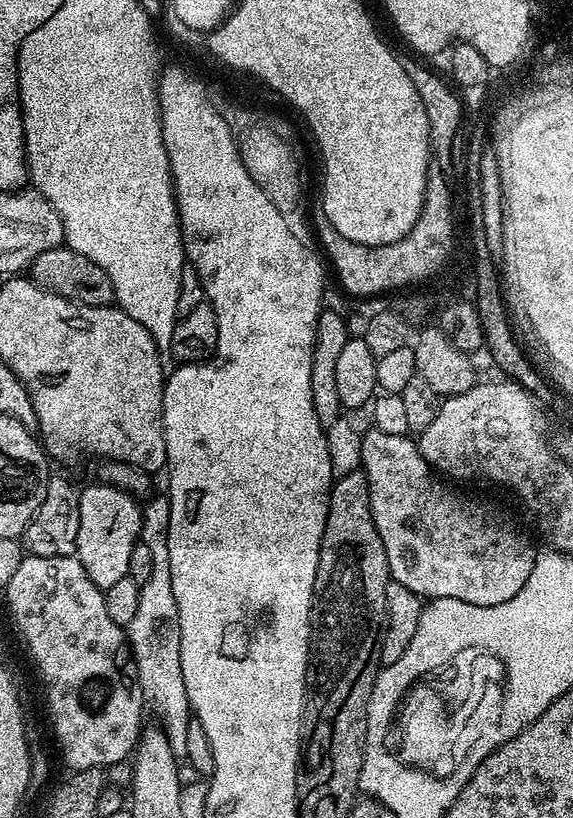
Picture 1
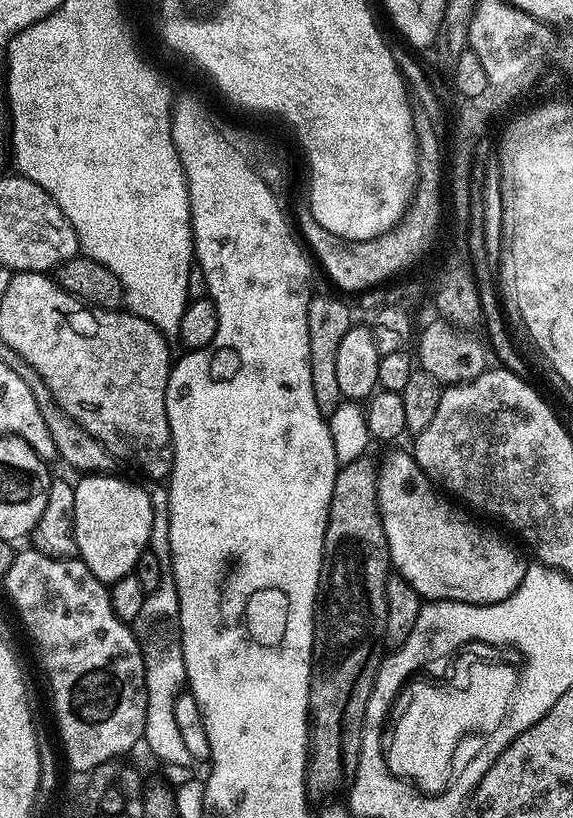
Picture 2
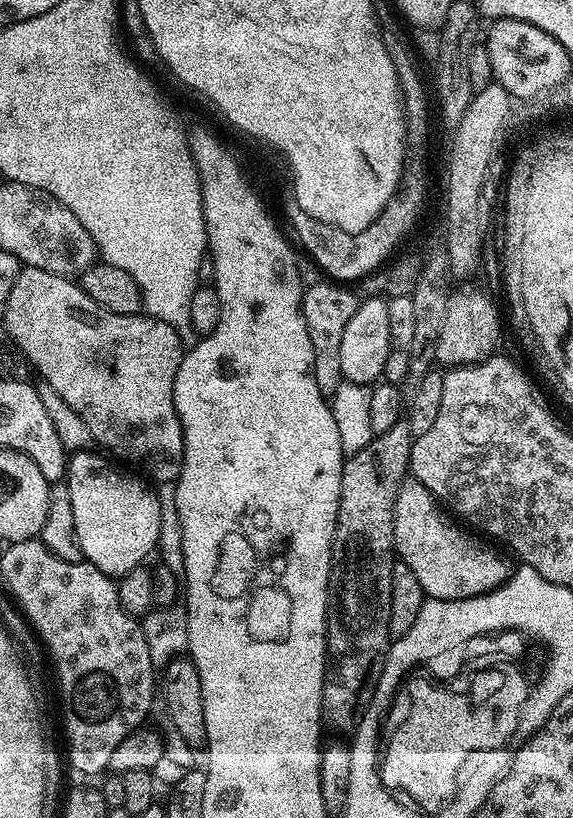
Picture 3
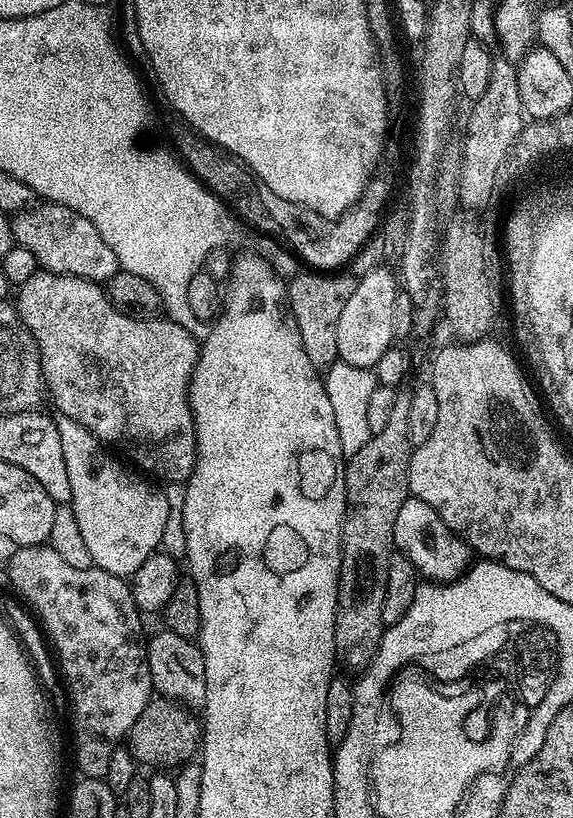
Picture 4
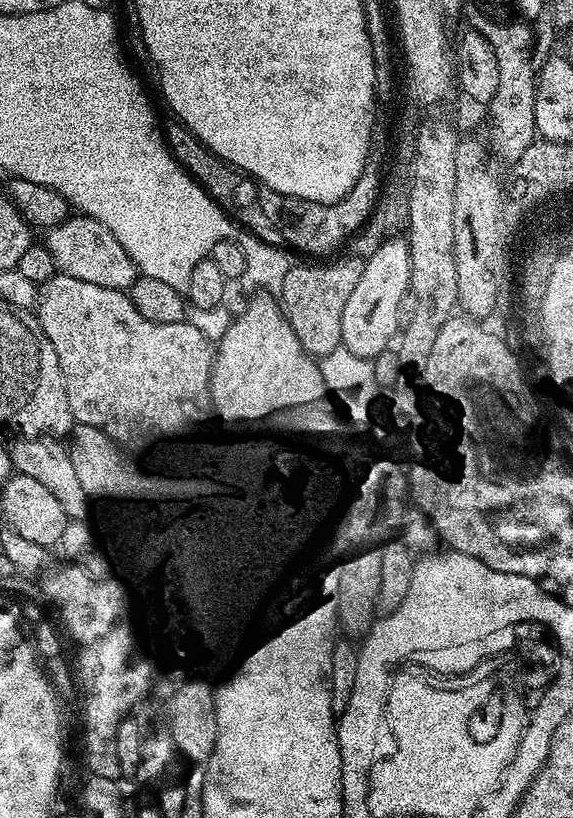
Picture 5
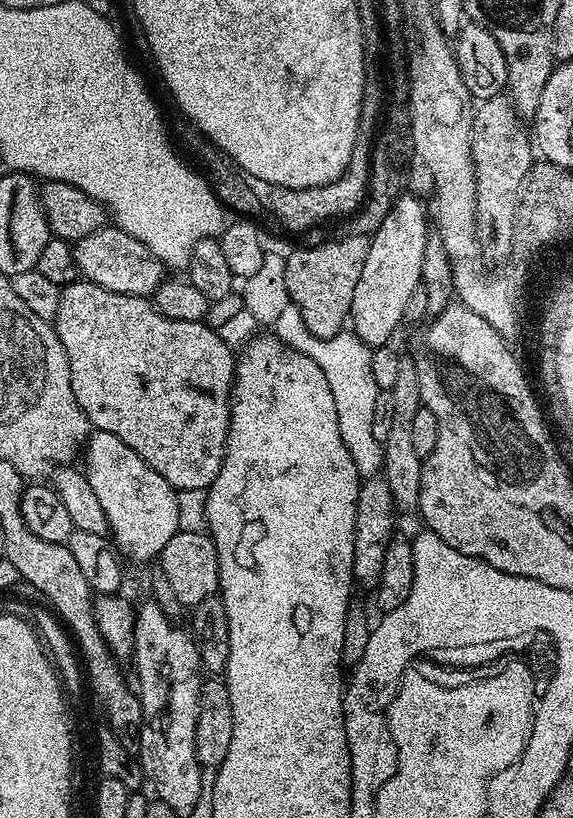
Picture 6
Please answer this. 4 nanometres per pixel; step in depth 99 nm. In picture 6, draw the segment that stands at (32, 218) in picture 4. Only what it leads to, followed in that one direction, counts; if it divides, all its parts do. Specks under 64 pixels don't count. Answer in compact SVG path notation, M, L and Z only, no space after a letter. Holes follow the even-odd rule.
M105 226L86 234L72 244L76 271L83 279L94 282L118 294L151 297L166 278L166 269L150 250L136 238L130 238L121 228Z

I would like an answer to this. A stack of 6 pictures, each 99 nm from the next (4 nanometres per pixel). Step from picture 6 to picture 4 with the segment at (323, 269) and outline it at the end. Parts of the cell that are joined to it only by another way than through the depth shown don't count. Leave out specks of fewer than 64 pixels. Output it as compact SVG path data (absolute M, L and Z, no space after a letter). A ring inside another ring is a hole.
M320 270L303 271L297 271L287 281L288 305L294 314L294 322L298 322L306 358L310 358L316 369L326 370L331 364L337 363L338 317L346 302L350 302L350 294L354 294L357 277L351 274L325 274Z

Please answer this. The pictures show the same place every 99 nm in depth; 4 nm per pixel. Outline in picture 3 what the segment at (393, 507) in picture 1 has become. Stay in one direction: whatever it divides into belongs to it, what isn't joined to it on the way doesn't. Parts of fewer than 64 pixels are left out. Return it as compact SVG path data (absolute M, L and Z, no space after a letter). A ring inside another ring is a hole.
M411 478L405 479L398 490L394 510L394 552L399 563L414 570L425 597L433 600L470 598L496 588L508 578L510 568L504 565L503 558L495 552L497 549L487 548L483 539L467 534L472 535L451 515L441 511L436 497L426 490L426 486Z

